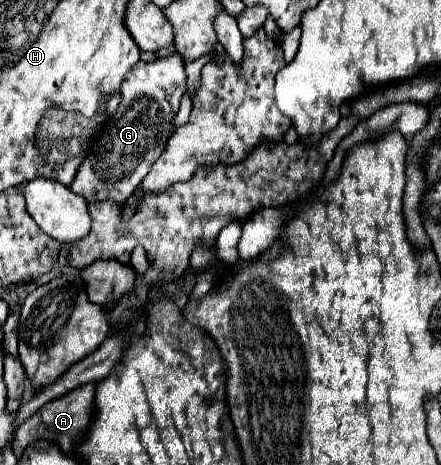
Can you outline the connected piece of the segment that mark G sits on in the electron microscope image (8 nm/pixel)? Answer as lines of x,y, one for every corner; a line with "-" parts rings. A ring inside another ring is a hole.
178,52
152,64
140,62
130,72
130,78
122,82
122,106
118,106
116,114
110,116
106,126
92,142
88,156
78,168
70,188
76,194
82,194
88,202
126,202
126,198
136,190
138,182
142,182
142,178
148,174
150,166
158,160
158,154
162,154
184,92
186,60

